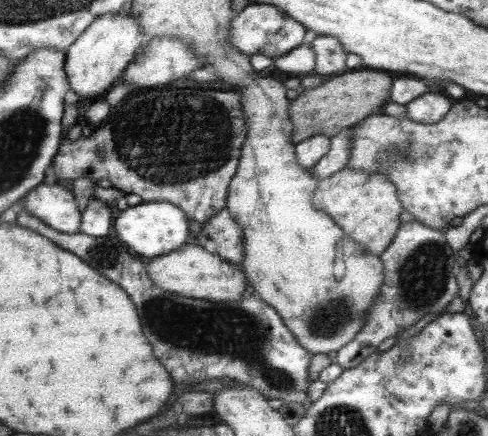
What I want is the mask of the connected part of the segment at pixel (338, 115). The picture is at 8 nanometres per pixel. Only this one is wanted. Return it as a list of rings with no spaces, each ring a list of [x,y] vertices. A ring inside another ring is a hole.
[[[363,68],[352,70],[343,75],[336,75],[319,86],[299,90],[295,100],[290,101],[289,112],[293,123],[293,144],[311,137],[311,135],[327,135],[330,138],[342,130],[351,128],[357,122],[368,117],[377,107],[387,105],[387,95],[392,93],[389,72]]]

